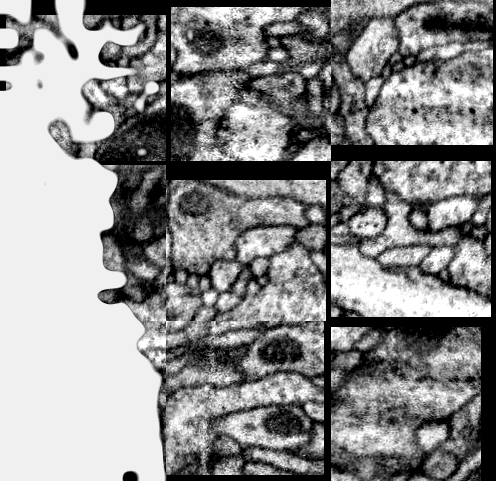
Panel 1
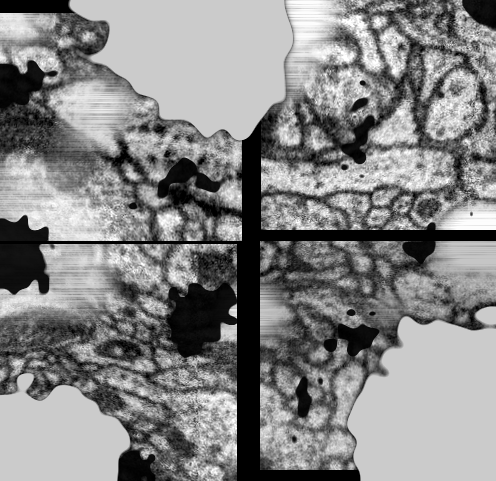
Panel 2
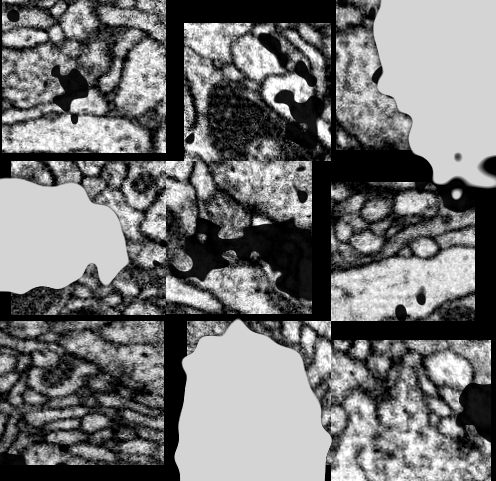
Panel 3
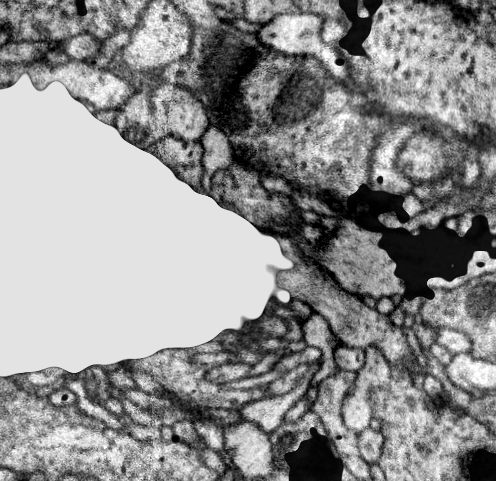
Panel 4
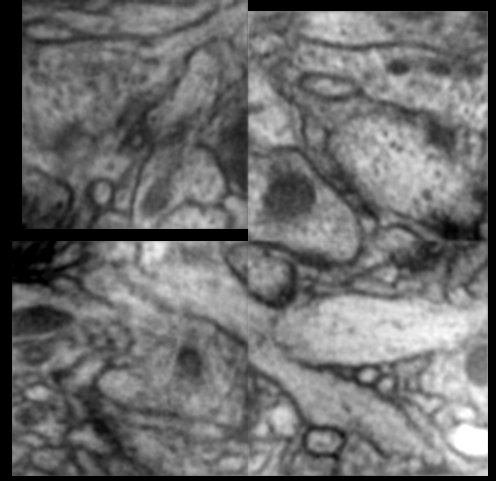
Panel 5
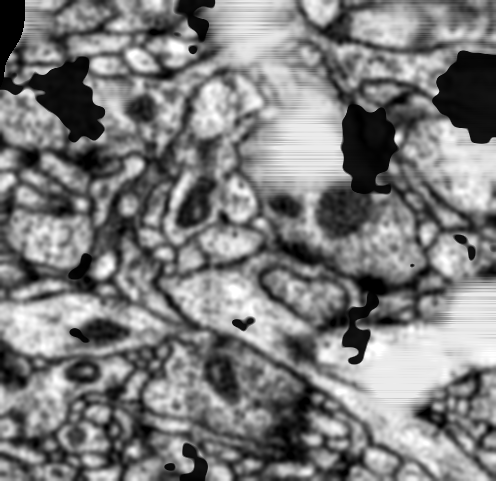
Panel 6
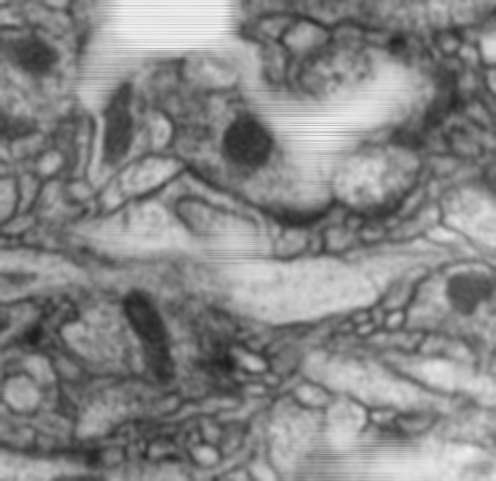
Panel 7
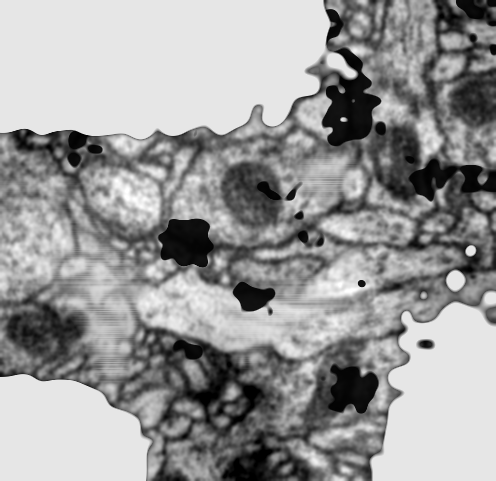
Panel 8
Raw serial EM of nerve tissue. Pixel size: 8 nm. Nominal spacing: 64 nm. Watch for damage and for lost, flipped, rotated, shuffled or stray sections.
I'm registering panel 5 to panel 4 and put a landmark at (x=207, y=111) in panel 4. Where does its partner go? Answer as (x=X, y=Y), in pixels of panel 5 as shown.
(x=226, y=176)

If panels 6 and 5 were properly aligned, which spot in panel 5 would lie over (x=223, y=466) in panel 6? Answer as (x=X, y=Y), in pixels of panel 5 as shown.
(x=197, y=467)

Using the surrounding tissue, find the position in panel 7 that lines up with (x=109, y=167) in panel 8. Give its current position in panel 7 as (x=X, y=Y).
(x=387, y=142)

